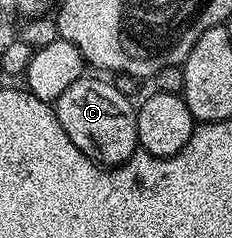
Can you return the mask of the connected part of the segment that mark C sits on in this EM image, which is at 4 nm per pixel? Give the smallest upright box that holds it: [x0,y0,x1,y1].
[54,76,138,168]

